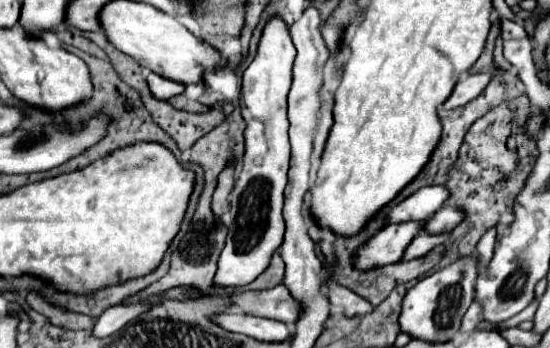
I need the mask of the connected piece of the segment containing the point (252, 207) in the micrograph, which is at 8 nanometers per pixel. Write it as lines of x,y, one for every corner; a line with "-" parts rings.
279,17
269,19
259,41
257,57
243,75
241,111
247,123
245,155
241,159
241,173
229,195
229,215
223,217
229,233
215,275
215,283
223,287
247,285
261,275
267,269
271,255
279,249
285,233
281,209
289,171
287,93
291,87
293,59
295,47
289,39
287,25

